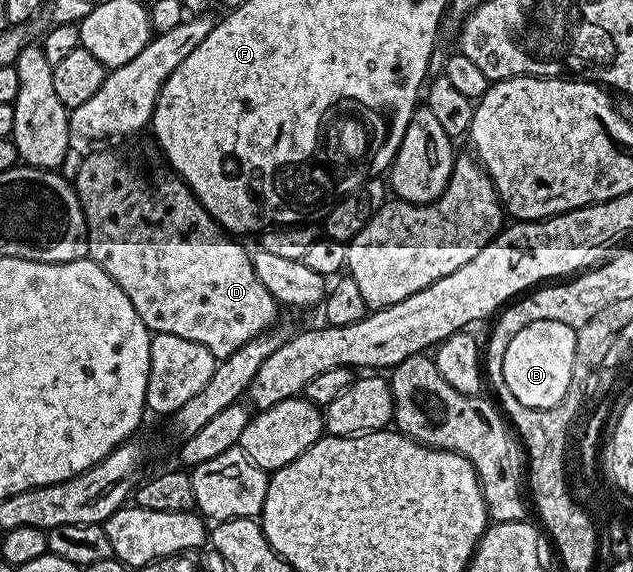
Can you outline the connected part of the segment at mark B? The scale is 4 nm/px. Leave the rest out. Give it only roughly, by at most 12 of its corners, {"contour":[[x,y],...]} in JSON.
{"contour":[[537,320],[503,358],[515,401],[559,406],[571,385],[577,328]]}

